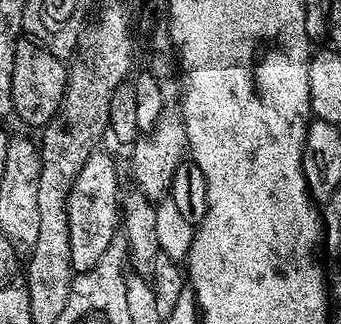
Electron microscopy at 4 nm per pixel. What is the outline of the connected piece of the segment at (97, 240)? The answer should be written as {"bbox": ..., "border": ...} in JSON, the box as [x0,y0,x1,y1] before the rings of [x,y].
{"bbox":[66,153,120,272],"border":[[[95,153],[88,157],[84,169],[76,177],[66,202],[68,213],[68,241],[72,249],[75,272],[92,269],[104,257],[104,249],[112,245],[120,231],[120,194],[118,195],[118,167],[106,155]]]}

